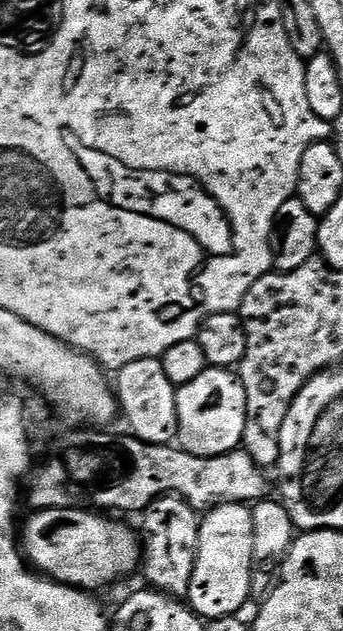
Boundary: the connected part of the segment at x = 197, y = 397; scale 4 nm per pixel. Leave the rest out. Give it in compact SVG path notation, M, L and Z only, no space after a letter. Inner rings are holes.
M207 368L188 384L177 387L177 445L192 456L220 456L239 449L246 423L246 393L237 373L230 368Z

